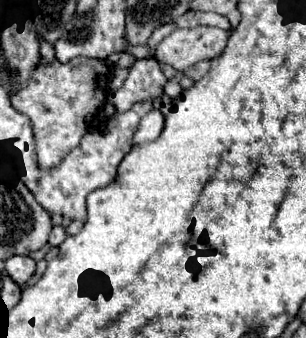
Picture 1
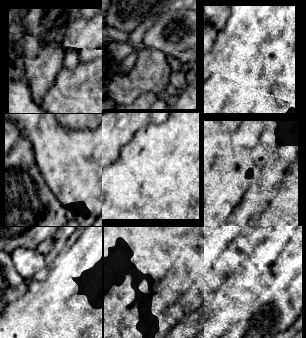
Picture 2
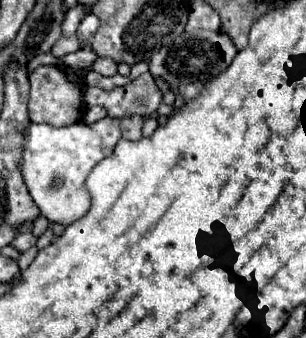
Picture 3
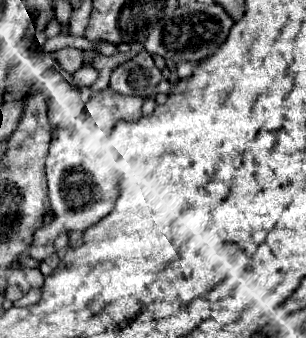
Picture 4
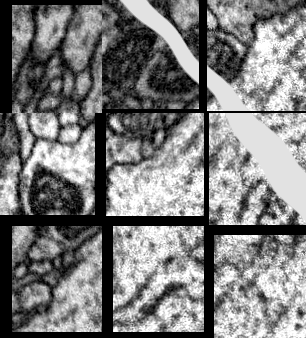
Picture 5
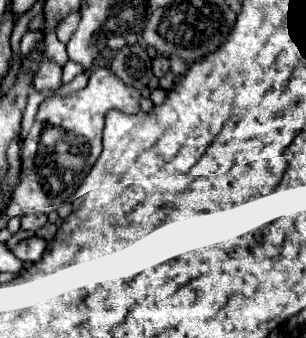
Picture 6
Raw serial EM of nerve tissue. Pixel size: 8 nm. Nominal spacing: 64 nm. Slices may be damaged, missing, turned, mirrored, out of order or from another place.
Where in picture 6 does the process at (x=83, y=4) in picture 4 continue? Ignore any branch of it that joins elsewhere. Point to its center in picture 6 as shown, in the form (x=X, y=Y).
(x=65, y=31)

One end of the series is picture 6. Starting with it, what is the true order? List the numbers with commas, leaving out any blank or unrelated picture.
6, 5, 4, 3, 2, 1

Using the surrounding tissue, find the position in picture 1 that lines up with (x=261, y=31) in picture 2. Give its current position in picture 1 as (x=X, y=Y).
(x=275, y=37)

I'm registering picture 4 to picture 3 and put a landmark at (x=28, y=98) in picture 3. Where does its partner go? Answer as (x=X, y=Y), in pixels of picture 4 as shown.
(x=47, y=102)

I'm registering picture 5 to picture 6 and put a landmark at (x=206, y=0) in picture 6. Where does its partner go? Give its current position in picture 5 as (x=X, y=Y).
(x=219, y=38)

